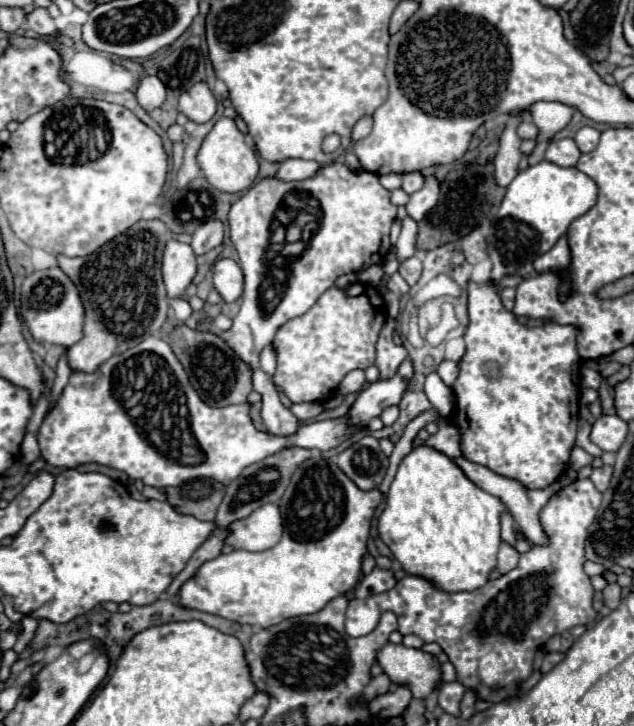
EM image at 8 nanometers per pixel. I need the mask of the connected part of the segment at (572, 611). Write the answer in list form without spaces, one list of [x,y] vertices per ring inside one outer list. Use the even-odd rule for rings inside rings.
[[[589,479],[573,481],[557,497],[551,497],[541,511],[541,523],[551,545],[533,545],[521,555],[513,571],[495,581],[487,581],[477,591],[456,593],[439,591],[421,577],[405,575],[391,591],[367,599],[351,599],[345,611],[345,631],[351,637],[367,635],[377,627],[381,613],[393,611],[399,619],[399,633],[413,633],[425,643],[437,641],[455,665],[457,681],[475,689],[479,699],[499,703],[517,695],[517,681],[525,681],[533,671],[535,649],[545,645],[555,633],[563,633],[575,625],[591,625],[597,619],[591,605],[593,587],[583,571],[583,545],[601,497]],[[465,617],[476,617],[475,626],[465,626]],[[437,627],[455,627],[461,635],[457,639],[445,639],[437,635]]]

